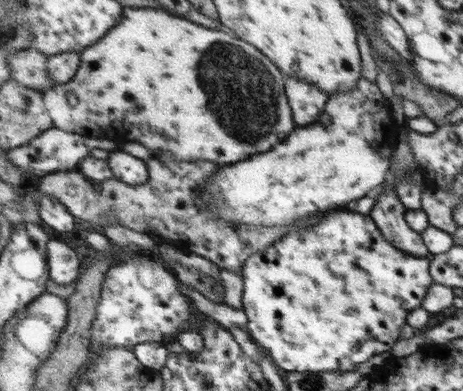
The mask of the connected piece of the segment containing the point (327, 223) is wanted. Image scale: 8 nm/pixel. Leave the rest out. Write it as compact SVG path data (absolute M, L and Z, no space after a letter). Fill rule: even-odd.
M347 208L329 211L321 223L313 225L305 231L291 232L266 250L254 253L244 265L241 275L244 282L242 308L248 316L247 333L259 349L272 358L273 364L282 374L293 372L293 370L297 372L355 371L357 366L362 362L367 362L369 358L373 358L373 355L394 351L396 342L401 340L399 339L401 328L408 324L409 313L423 305L429 287L434 283L434 278L430 273L430 261L427 258L417 258L397 249L397 246L393 246L393 243L384 237L370 215L363 215L359 211Z

